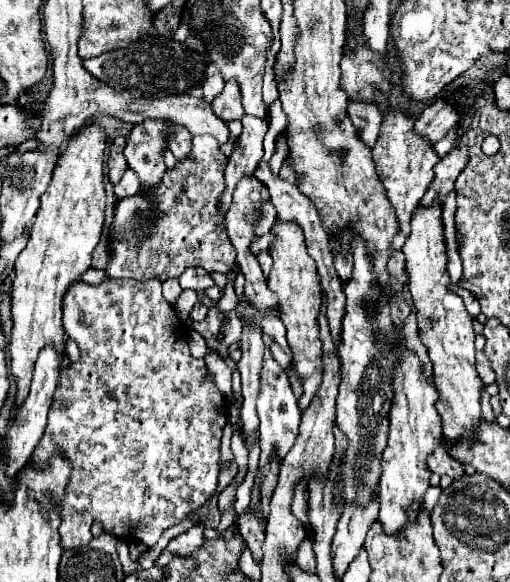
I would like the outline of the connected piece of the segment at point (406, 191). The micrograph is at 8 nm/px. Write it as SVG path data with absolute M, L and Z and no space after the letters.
M389 107L385 111L381 129L379 129L379 137L377 143L373 145L373 163L375 163L375 171L379 175L379 181L385 187L387 199L393 205L397 219L399 219L399 235L393 239L393 247L385 253L377 253L375 255L375 263L373 269L377 273L377 277L381 279L381 283L389 281L389 273L387 273L387 261L391 257L393 251L401 249L401 243L405 243L405 235L409 235L409 215L413 213L413 207L417 207L417 203L421 201L421 197L425 195L431 179L433 179L433 167L437 163L437 153L433 149L433 143L429 139L425 139L423 135L417 135L413 125L415 125L415 115L409 111L399 111Z

